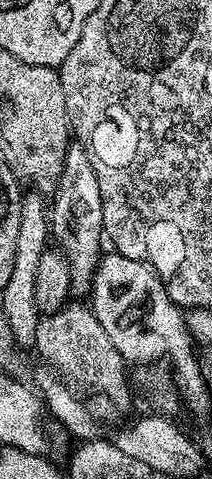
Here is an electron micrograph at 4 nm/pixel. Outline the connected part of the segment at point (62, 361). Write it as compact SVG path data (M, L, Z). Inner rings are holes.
M66 303L39 320L34 336L36 350L46 360L43 362L63 378L71 382L83 381L88 388L103 393L114 405L128 404L130 389L132 390L128 373L126 377L128 362L120 355L120 351L116 351L116 346L112 344L112 339L108 339L104 327L100 327L100 319L96 319L93 309L85 304L74 304Z

